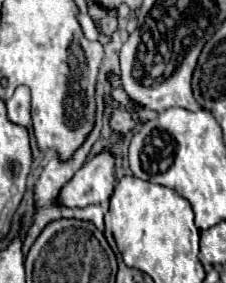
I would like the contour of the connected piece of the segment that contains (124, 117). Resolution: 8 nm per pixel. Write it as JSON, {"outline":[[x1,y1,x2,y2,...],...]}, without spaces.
{"outline":[[115,102,115,110,113,110,113,116,111,116,111,126,115,132,127,132,135,126,135,120,131,118,131,114,121,108,117,102]]}

